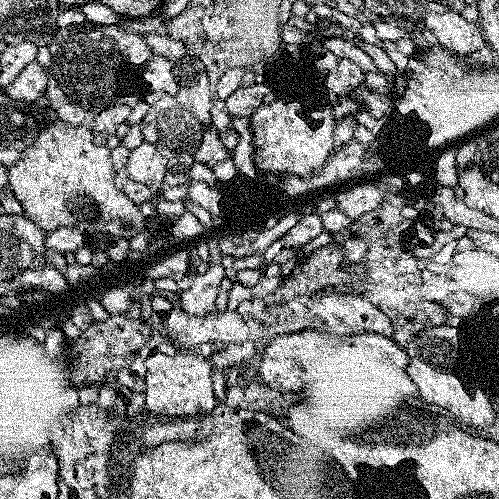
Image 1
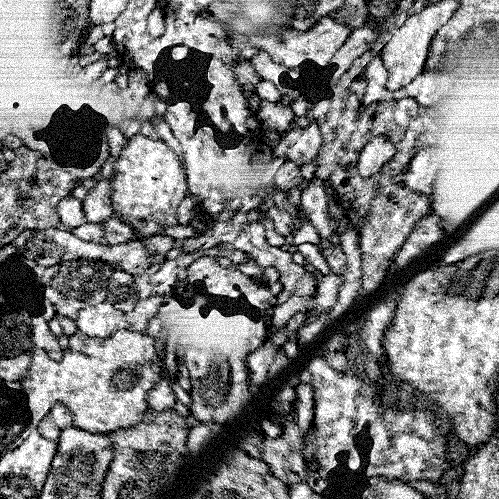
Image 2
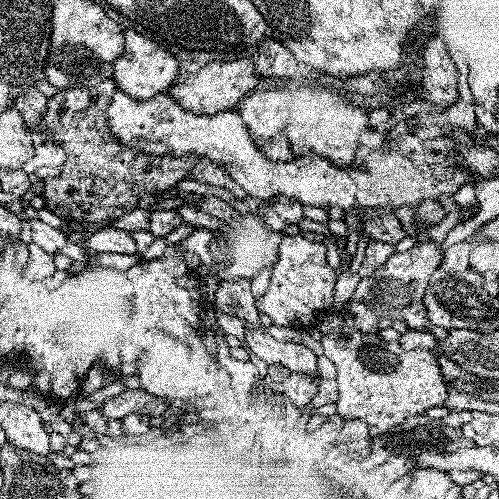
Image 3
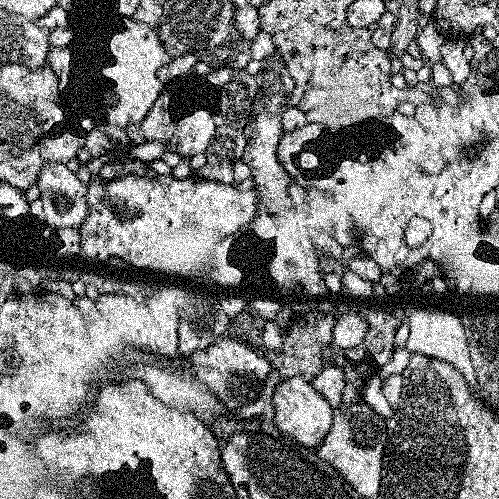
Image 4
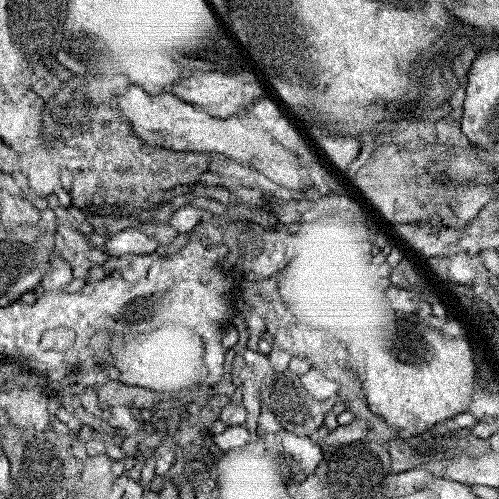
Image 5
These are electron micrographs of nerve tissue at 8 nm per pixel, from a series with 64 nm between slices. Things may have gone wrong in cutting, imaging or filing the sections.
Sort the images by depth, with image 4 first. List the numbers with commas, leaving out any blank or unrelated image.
4, 2, 1, 3, 5

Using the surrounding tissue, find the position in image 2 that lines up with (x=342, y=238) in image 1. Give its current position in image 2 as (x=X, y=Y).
(x=337, y=161)

